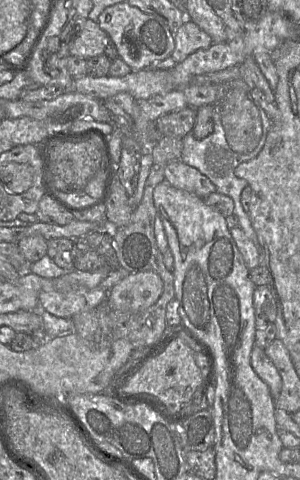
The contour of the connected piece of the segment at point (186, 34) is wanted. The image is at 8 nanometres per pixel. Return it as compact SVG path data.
M186 17L186 20L175 34L175 48L172 57L176 63L180 63L190 54L200 49L207 49L213 43L209 34Z

